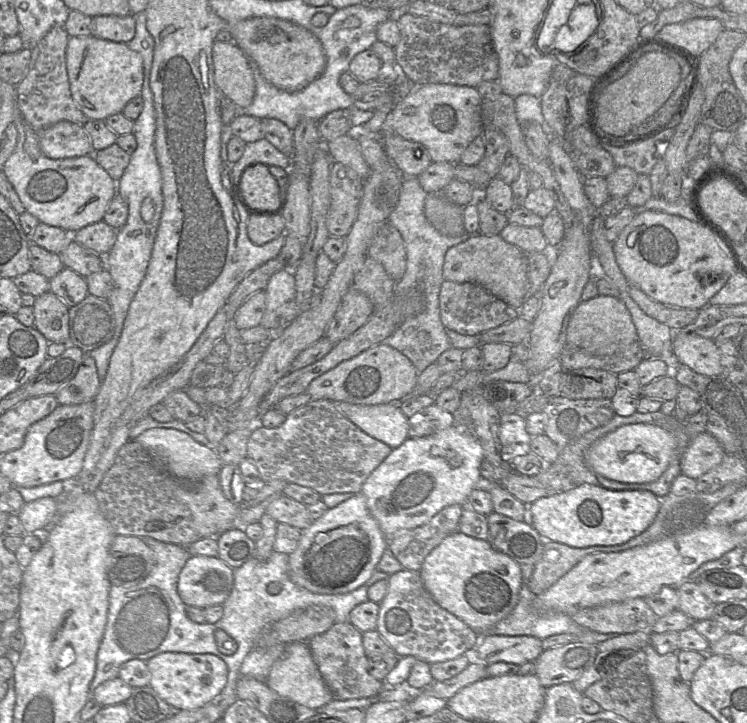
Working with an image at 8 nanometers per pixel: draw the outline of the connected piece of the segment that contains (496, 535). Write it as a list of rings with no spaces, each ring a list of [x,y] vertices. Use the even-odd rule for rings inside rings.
[[[492,512],[487,515],[488,542],[519,565],[534,565],[543,554],[544,539],[531,523]]]

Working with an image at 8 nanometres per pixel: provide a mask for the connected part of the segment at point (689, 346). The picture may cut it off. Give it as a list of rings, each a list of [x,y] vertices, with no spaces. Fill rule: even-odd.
[[[674,333],[673,353],[677,361],[694,372],[706,376],[723,376],[726,368],[721,364],[720,351],[712,338],[697,334]]]

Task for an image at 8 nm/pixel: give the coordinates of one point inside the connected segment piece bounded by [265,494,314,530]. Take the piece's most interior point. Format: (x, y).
(283, 509)

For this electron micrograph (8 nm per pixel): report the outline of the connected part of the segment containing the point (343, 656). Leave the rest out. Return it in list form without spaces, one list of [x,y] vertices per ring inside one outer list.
[[[350,622],[335,623],[327,631],[309,639],[307,644],[334,699],[377,697],[385,688],[385,681],[380,681],[369,673],[368,658],[363,647],[363,634]]]

